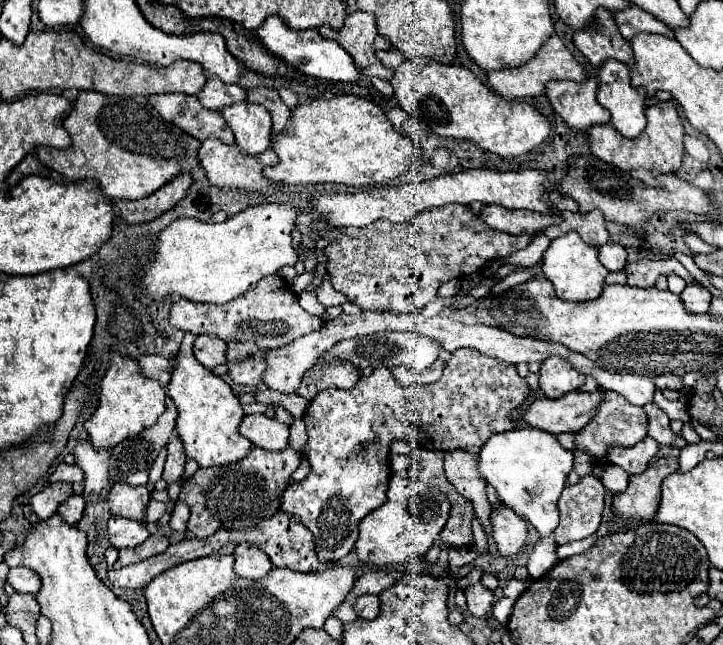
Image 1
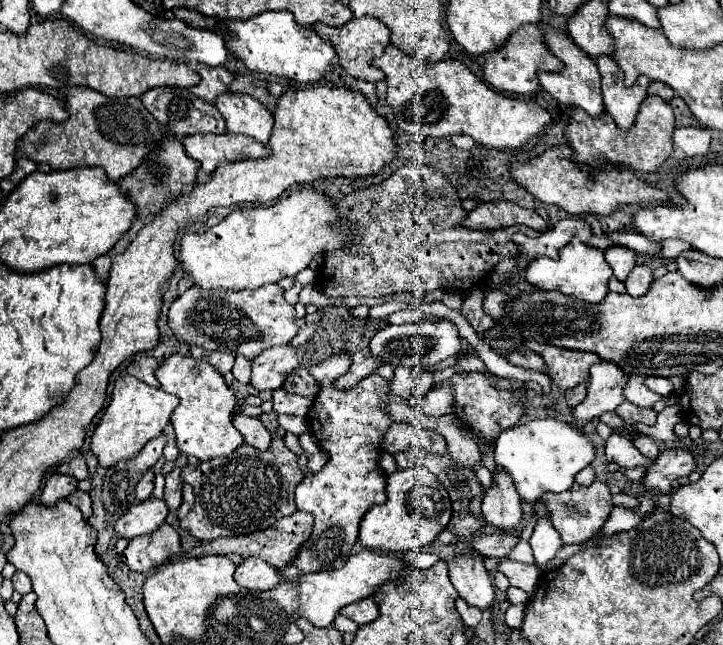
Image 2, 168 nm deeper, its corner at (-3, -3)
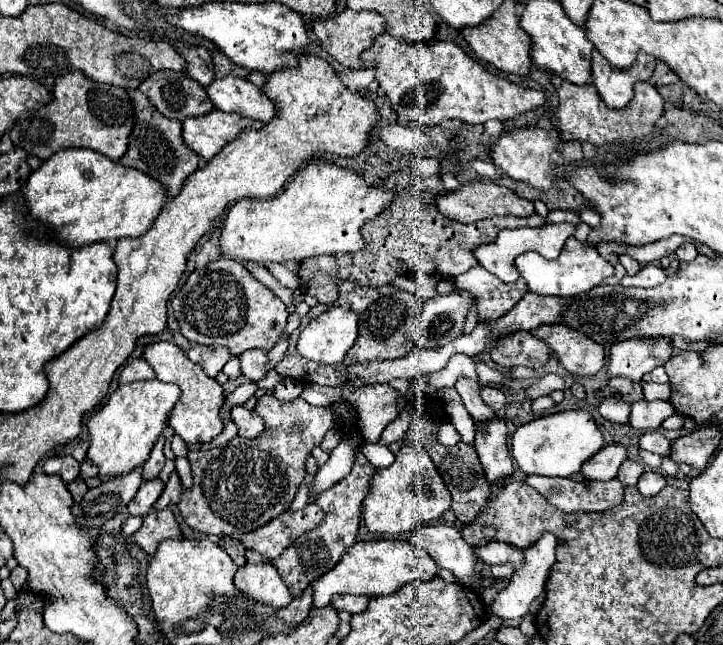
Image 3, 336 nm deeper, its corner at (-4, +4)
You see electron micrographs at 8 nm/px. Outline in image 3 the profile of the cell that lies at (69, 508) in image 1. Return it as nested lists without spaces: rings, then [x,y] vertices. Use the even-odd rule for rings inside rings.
[[[76,478],[74,482],[70,482],[66,486],[68,486],[68,490],[70,490],[74,500],[82,500],[82,496],[88,492],[88,486],[86,486],[86,482],[82,478]]]

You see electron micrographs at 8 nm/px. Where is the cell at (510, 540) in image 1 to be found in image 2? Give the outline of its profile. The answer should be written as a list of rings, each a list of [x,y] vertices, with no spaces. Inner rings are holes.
[[[503,471],[493,475],[493,487],[483,497],[483,517],[501,533],[517,531],[521,521],[521,499]]]

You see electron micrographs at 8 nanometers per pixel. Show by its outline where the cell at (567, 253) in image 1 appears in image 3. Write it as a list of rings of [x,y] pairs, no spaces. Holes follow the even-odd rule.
[[[570,236],[562,248],[562,254],[556,260],[546,260],[538,256],[536,252],[526,252],[516,258],[516,268],[522,274],[522,278],[528,282],[528,290],[536,294],[552,294],[552,296],[564,296],[572,298],[576,294],[588,292],[594,286],[598,286],[604,278],[614,274],[614,268],[610,262],[606,262],[596,248],[590,248],[588,244],[578,242],[574,236]]]

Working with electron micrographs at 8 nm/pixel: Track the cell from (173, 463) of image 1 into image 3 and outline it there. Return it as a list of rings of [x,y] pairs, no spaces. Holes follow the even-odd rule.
[[[174,472],[174,474],[170,476],[170,480],[166,482],[166,488],[164,488],[162,496],[156,500],[154,508],[156,508],[156,510],[164,510],[164,508],[168,508],[168,506],[176,506],[176,504],[180,502],[182,492],[184,492],[184,486],[180,484],[178,474]]]

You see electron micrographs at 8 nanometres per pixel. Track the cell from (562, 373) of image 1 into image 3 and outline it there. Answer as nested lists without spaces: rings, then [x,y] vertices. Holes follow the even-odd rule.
[[[542,324],[534,328],[532,334],[544,340],[558,362],[572,374],[592,376],[606,364],[604,348],[574,328],[564,324]]]

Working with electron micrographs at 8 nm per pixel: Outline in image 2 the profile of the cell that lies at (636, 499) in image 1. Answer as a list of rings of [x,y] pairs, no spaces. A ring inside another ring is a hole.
[[[667,449],[659,453],[655,463],[645,471],[643,485],[653,493],[671,493],[671,485],[675,479],[689,475],[697,467],[695,455],[687,449]]]

